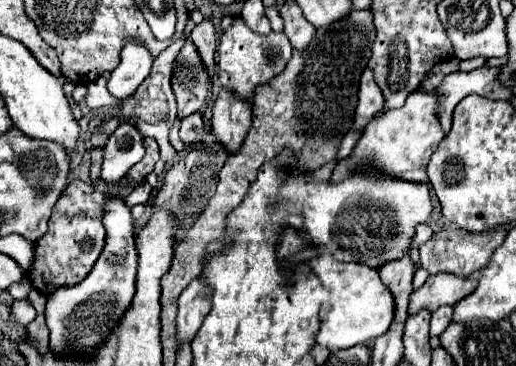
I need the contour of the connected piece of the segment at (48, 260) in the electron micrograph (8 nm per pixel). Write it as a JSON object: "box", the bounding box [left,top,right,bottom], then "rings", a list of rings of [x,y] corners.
{"box":[27,180,109,296],"rings":[[[71,180],[67,184],[53,208],[47,234],[35,242],[35,260],[31,270],[27,272],[31,284],[41,294],[49,296],[61,286],[79,284],[91,272],[105,244],[105,228],[101,220],[107,200],[109,198],[103,192],[95,190],[83,180]]]}

